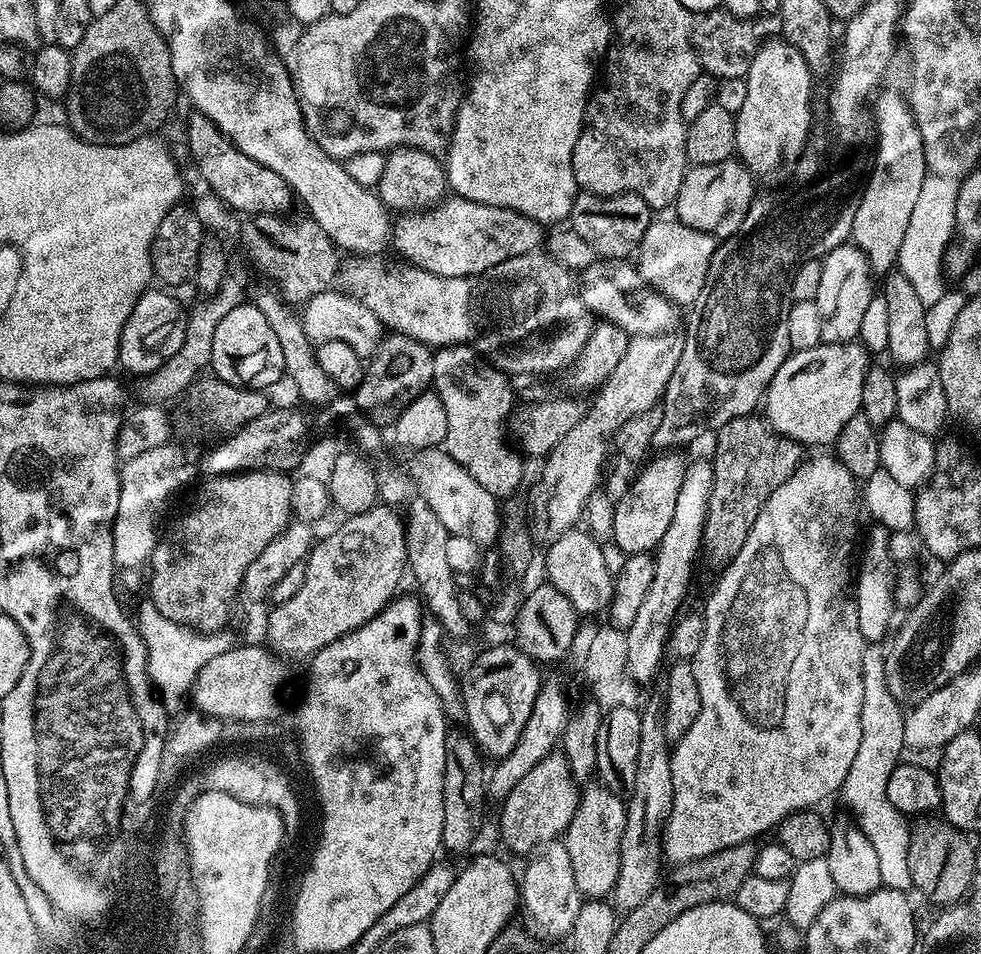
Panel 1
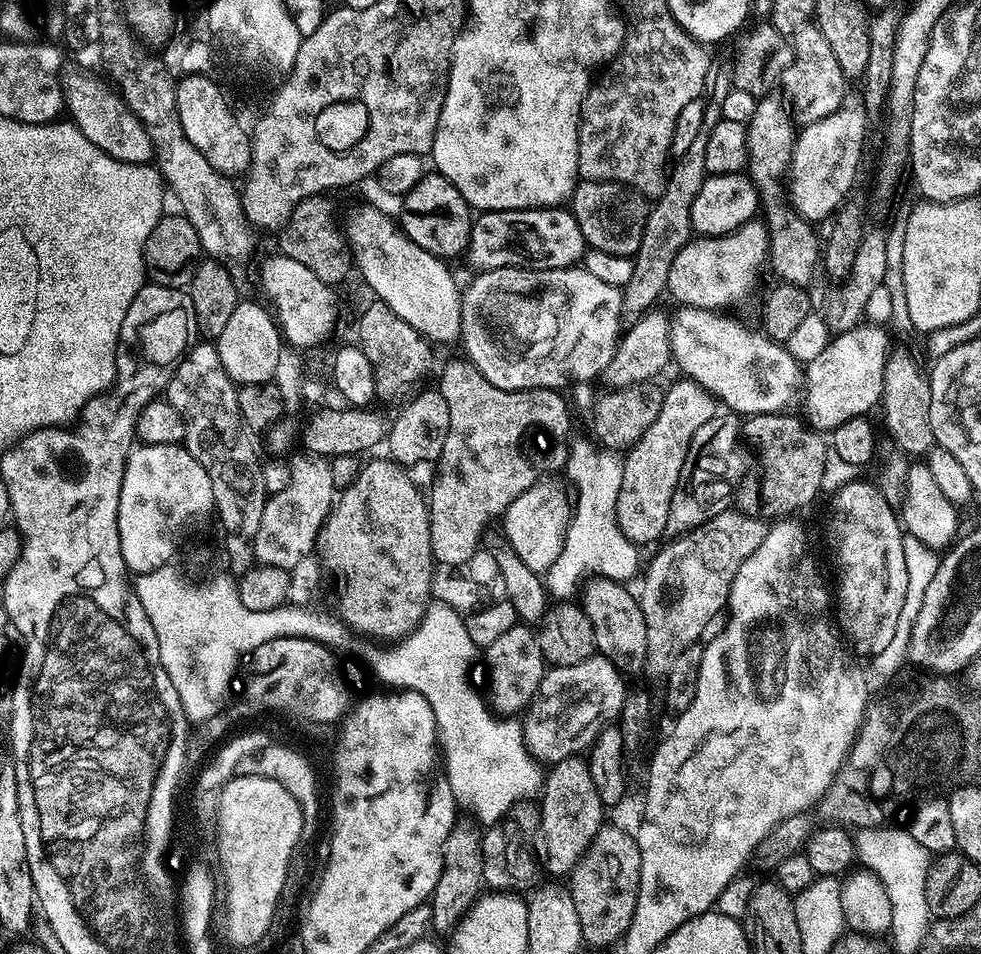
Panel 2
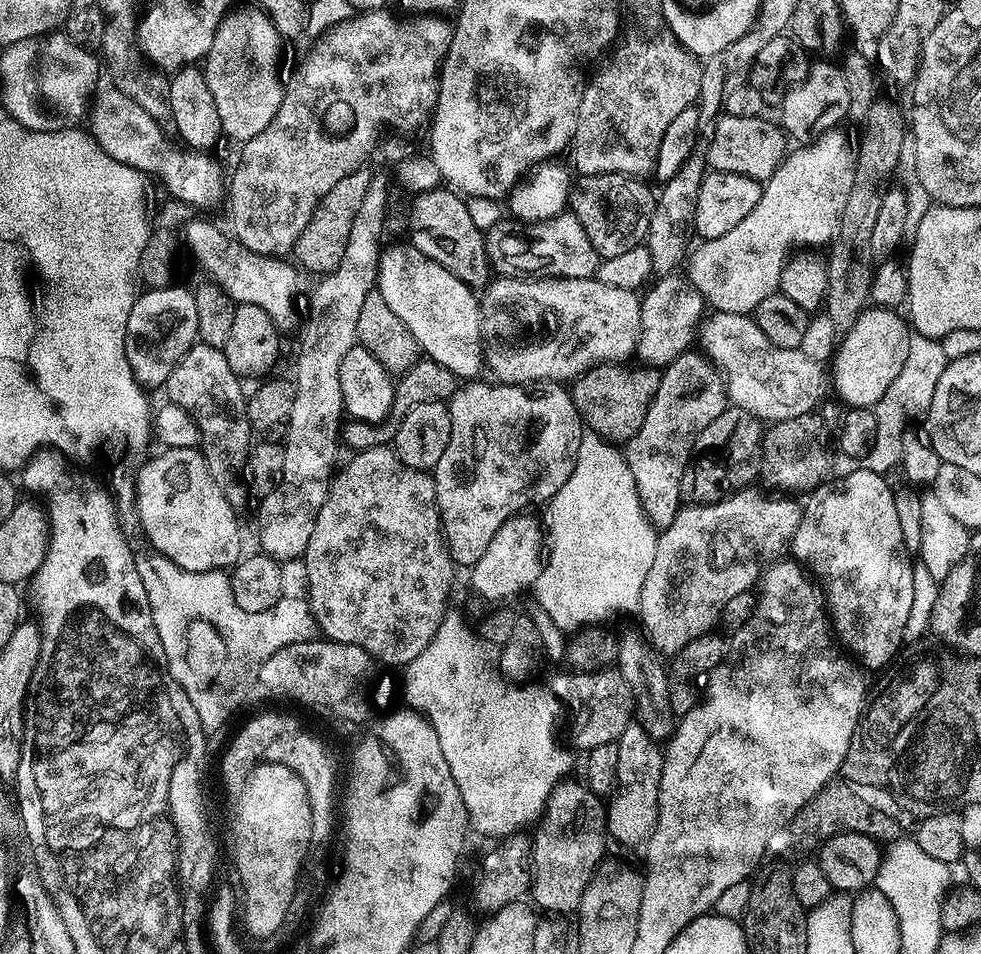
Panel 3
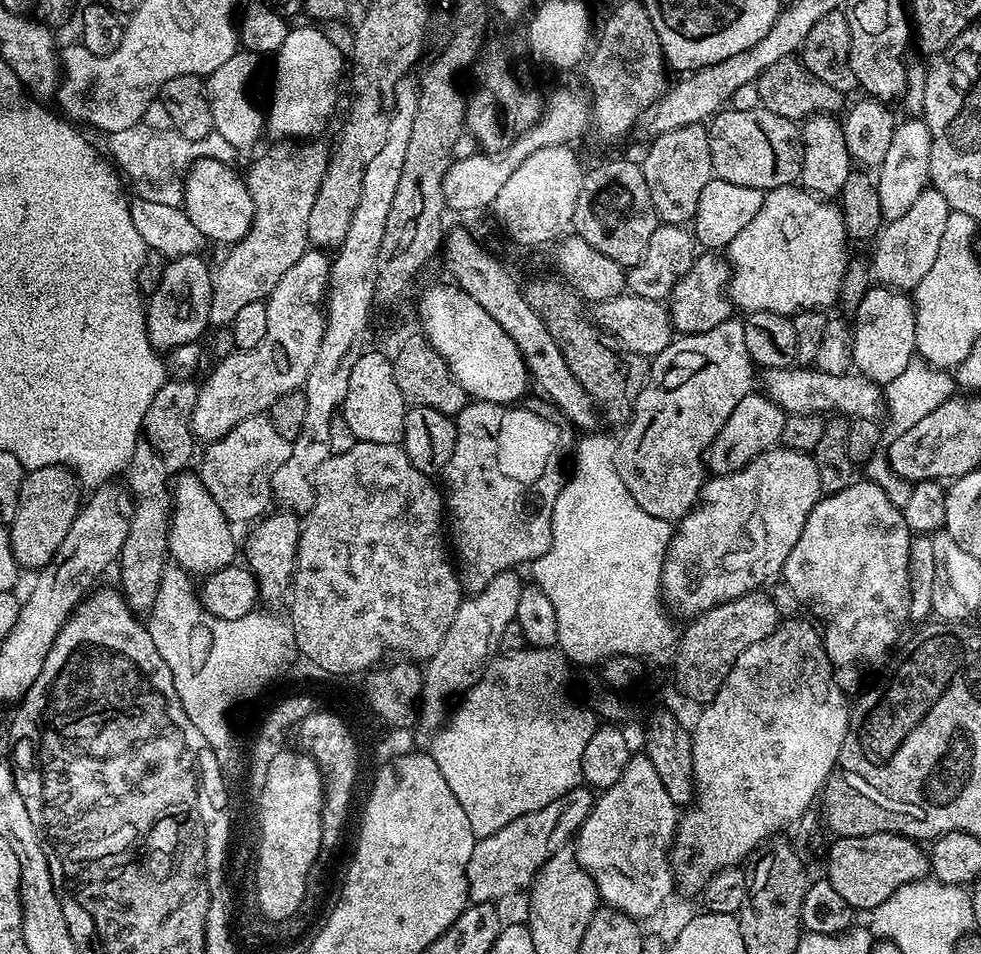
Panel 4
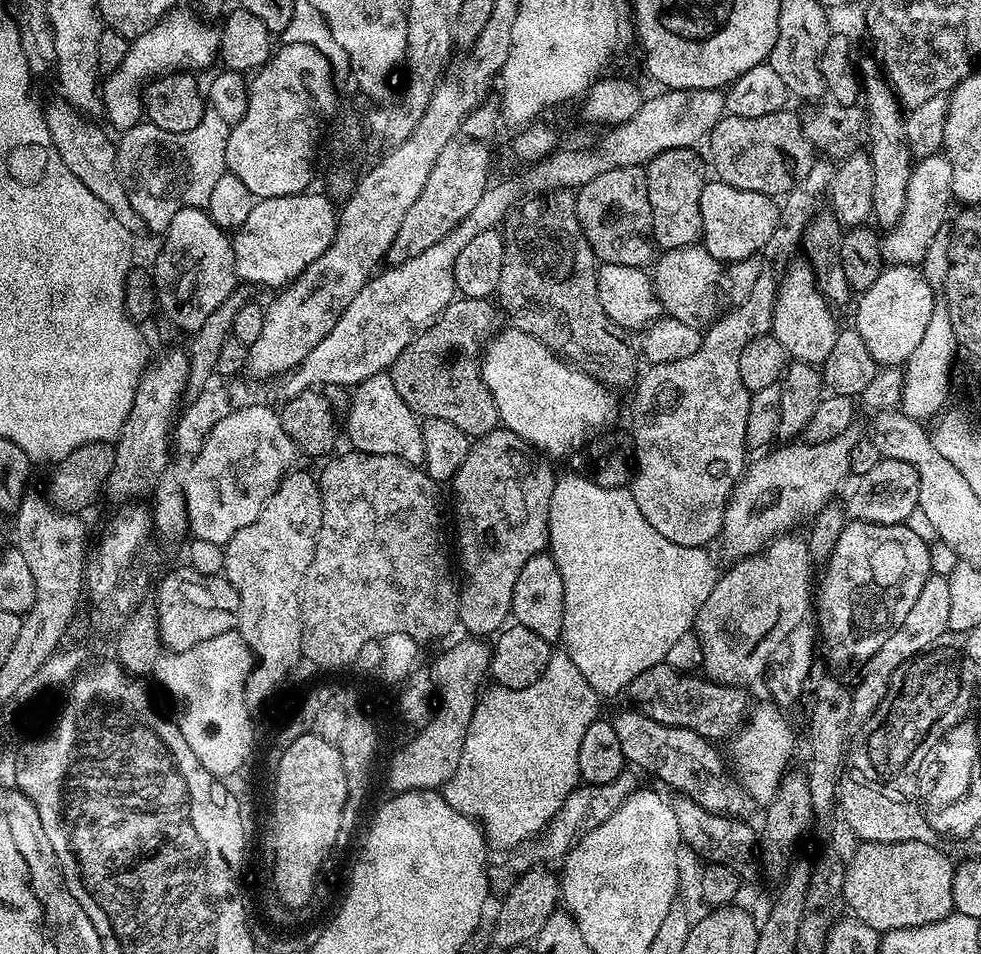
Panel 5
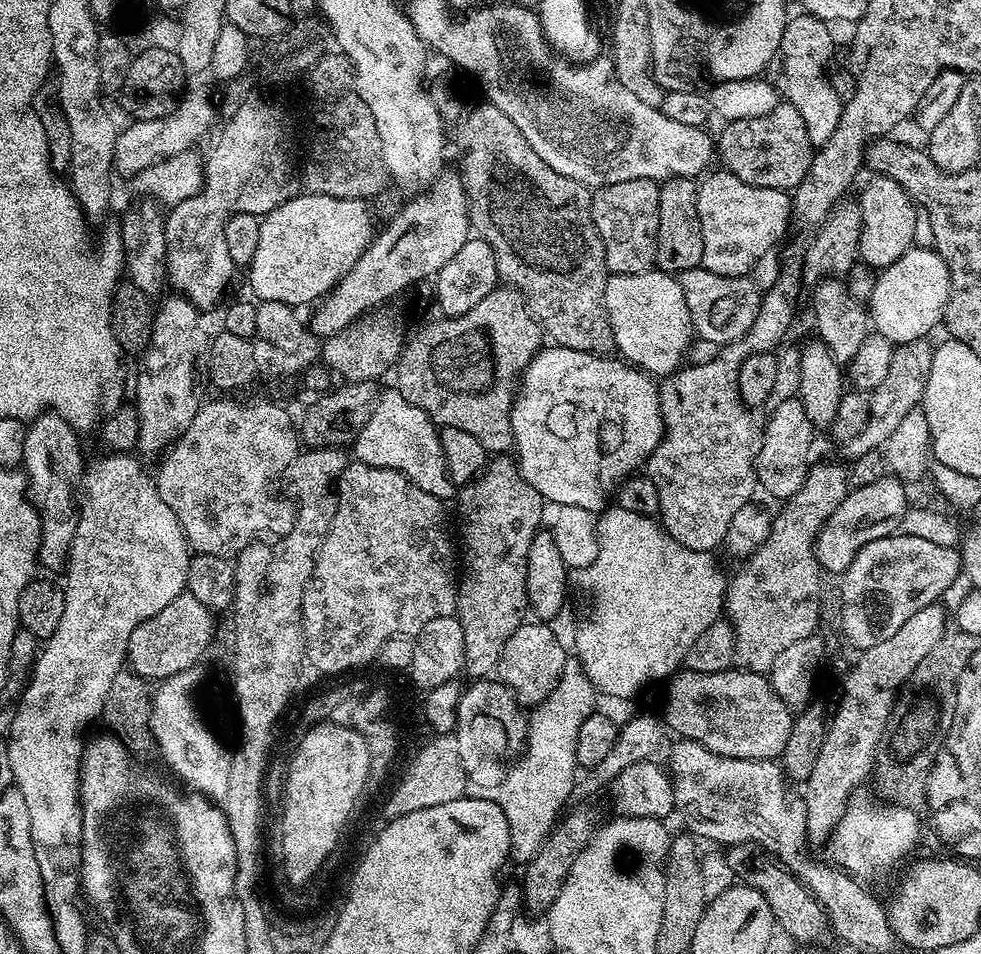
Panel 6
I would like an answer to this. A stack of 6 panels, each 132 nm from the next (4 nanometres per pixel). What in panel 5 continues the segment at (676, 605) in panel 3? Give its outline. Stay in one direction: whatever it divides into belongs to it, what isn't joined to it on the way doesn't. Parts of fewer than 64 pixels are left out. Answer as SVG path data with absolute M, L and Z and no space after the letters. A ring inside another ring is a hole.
M859 427L848 428L838 438L830 442L813 444L811 446L803 442L790 442L786 448L778 448L774 452L768 450L763 453L761 460L756 460L747 465L743 476L736 484L732 496L724 505L724 526L722 540L728 543L728 548L733 552L733 557L743 558L754 556L763 552L777 536L791 533L795 524L811 521L833 499L832 496L844 484L844 479L851 473L851 451L856 444L861 443L862 436Z

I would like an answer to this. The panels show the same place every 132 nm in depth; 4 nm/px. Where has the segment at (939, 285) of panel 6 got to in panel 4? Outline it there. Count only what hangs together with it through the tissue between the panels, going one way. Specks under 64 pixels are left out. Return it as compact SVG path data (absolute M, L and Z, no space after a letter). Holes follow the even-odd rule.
M872 286L861 300L854 317L860 323L854 328L854 339L852 341L852 363L855 371L879 386L894 384L917 355L916 306L913 297L894 288Z

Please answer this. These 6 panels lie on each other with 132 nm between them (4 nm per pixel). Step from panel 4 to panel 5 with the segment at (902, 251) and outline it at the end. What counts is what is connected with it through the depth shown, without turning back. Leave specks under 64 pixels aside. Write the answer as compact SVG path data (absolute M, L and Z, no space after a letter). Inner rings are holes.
M937 154L919 159L906 186L906 206L902 210L902 218L883 237L883 259L889 265L923 265L933 240L941 235L940 227L948 216L948 203L953 203L953 200L952 167L948 157Z

